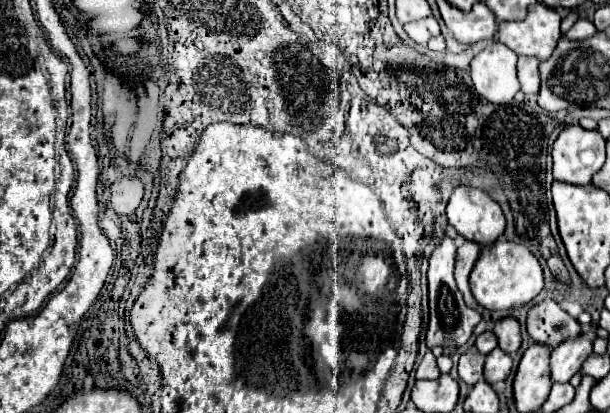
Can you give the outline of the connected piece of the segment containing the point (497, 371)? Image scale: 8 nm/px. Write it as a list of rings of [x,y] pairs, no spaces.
[[[495,348],[491,354],[485,358],[485,380],[489,384],[495,384],[499,380],[505,380],[511,372],[511,356],[499,348]]]

